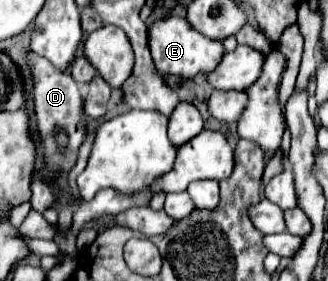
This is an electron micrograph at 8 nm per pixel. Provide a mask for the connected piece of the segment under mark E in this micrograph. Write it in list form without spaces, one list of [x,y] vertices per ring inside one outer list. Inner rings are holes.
[[[167,16],[167,18],[155,18],[147,28],[147,40],[149,50],[155,62],[155,68],[161,74],[175,74],[181,78],[193,78],[195,74],[209,74],[215,70],[223,58],[223,44],[219,40],[209,40],[197,30],[193,30],[185,18],[179,16]]]

